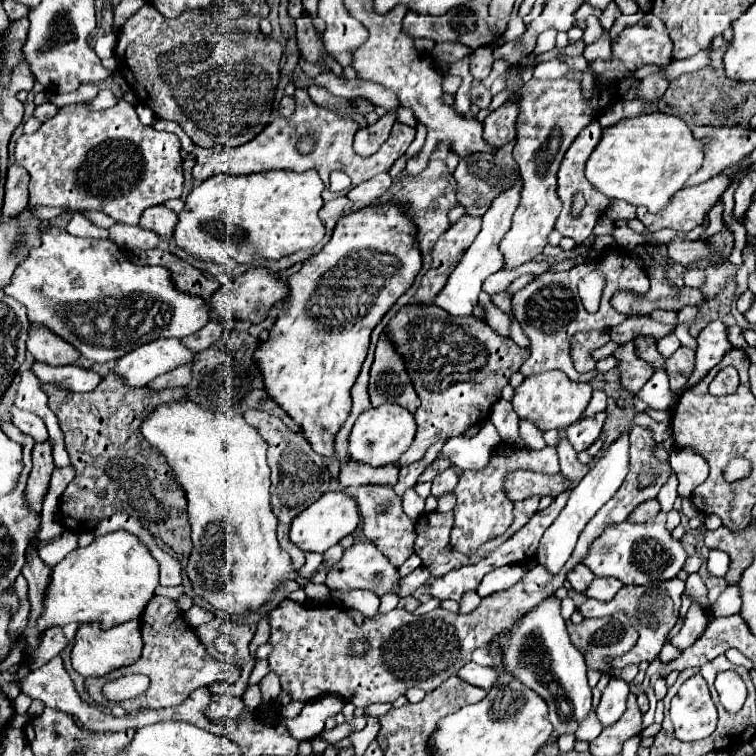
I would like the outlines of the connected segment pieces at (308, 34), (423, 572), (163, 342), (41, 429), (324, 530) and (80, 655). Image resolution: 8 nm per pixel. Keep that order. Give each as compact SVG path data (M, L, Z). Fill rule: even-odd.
M303 15L295 21L297 25L297 43L299 43L299 51L301 55L311 61L311 63L325 63L327 67L331 67L333 73L337 73L342 77L342 67L337 65L337 61L333 61L333 57L329 57L325 53L325 45L323 45L323 37L317 33L317 29L313 27L313 15Z
M421 566L418 567L415 571L409 575L401 578L399 587L400 587L400 597L410 596L411 593L416 590L418 587L426 584L427 580L431 576L431 573L427 567Z
M157 339L145 343L117 361L117 375L131 387L141 387L155 377L189 363L195 353L189 353L179 339Z
M17 407L11 411L11 415L13 415L13 425L15 425L17 429L21 429L23 433L31 435L31 437L35 439L35 443L47 439L45 423L43 423L37 415L27 413L27 411L21 411L21 409L17 409Z
M325 493L325 497L319 497L313 505L309 505L309 509L305 509L303 513L297 515L297 519L293 519L291 525L291 533L289 539L303 551L317 551L317 553L325 553L331 545L339 543L345 535L353 533L355 527L361 521L359 509L355 505L357 501L345 493Z
M139 621L121 623L107 631L101 629L101 625L79 625L75 643L73 643L73 651L71 651L73 669L81 673L83 677L91 677L91 675L99 677L99 675L109 673L111 669L119 669L119 667L135 663L141 657L141 649L143 649L139 631L141 631Z

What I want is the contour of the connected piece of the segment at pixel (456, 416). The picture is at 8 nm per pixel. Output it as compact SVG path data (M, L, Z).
M407 305L403 307L383 329L383 333L393 341L393 347L403 355L407 373L413 381L413 387L417 395L421 397L421 405L415 411L417 419L417 437L413 445L401 455L399 465L409 465L419 459L423 459L425 451L435 445L437 441L447 441L449 437L461 435L469 425L483 423L489 419L491 407L501 397L501 389L509 383L511 375L521 369L521 365L529 357L529 347L519 347L511 337L499 335L495 329L491 329L485 321L473 315L465 317L453 317L451 313L445 313L437 305Z

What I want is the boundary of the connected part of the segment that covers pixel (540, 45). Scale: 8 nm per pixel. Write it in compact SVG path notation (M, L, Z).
M549 29L538 36L536 43L537 46L533 51L537 56L555 47L557 32L553 30L555 29Z

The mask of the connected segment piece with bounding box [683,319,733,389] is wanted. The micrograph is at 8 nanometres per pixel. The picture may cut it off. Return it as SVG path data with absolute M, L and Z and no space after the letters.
M711 321L697 337L697 365L695 365L695 371L689 379L689 383L683 387L691 387L695 383L699 383L721 359L725 353L729 353L729 349L733 349L733 345L729 343L729 337L727 337L727 325L723 321Z

